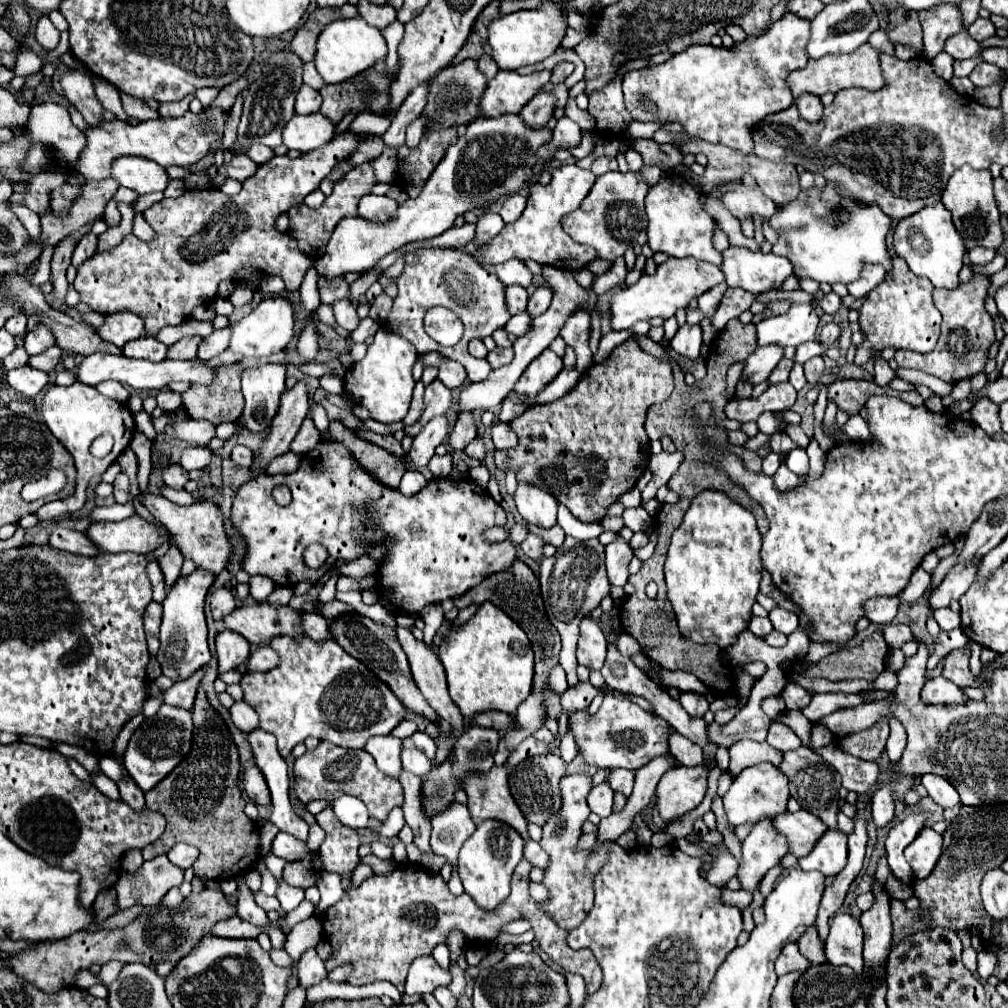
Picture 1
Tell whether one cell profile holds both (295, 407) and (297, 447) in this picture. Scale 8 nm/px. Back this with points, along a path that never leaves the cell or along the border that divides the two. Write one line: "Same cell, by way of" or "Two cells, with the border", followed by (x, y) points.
Two cells, with the border (290, 450), (291, 443), (302, 427), (312, 404)

